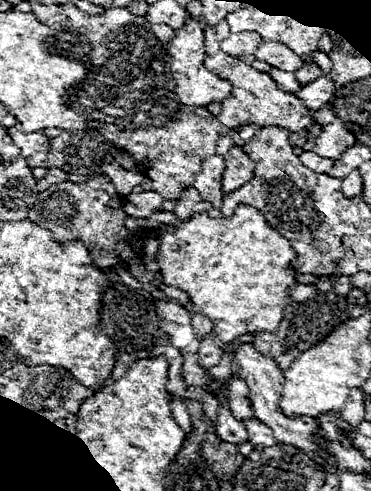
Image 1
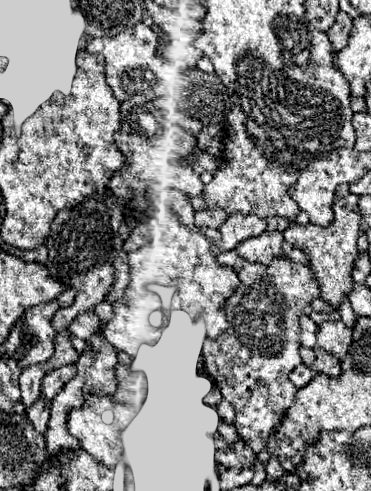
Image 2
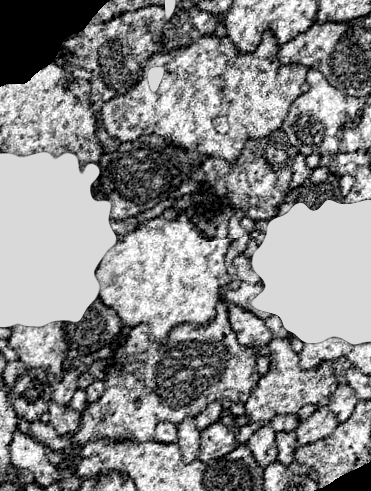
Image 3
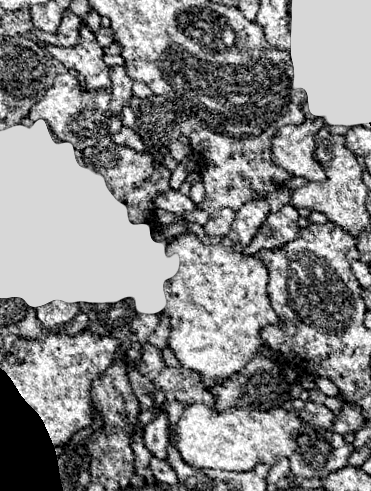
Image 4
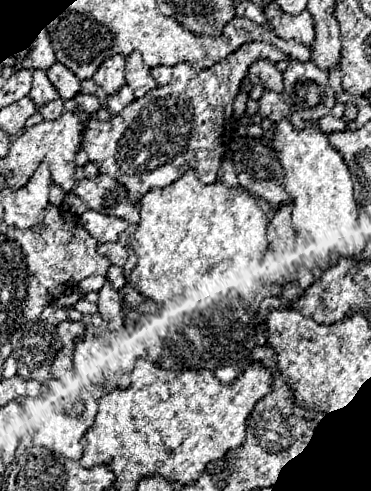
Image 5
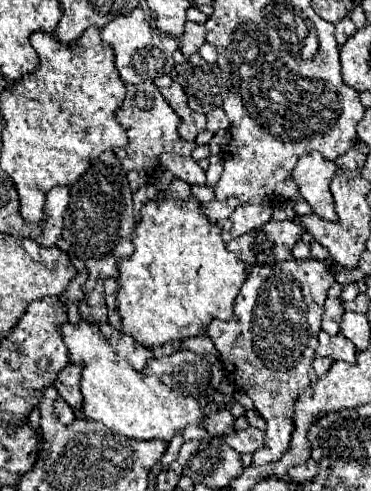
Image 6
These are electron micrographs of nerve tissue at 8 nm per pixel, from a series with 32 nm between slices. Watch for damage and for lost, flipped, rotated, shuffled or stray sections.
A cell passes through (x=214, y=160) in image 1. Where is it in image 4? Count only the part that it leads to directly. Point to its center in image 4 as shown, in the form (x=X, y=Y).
(x=250, y=218)

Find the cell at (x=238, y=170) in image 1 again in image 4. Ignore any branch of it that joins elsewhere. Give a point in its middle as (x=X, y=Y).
(x=281, y=226)

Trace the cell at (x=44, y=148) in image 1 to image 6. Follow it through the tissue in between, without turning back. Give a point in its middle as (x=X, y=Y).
(x=194, y=38)

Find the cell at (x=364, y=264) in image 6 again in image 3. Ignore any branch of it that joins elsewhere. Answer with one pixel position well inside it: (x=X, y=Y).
(x=283, y=423)

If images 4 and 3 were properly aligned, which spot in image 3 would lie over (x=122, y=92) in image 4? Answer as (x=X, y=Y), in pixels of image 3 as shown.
(x=344, y=163)

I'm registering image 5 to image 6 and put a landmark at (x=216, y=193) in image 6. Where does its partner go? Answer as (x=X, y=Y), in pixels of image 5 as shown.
(x=106, y=268)

